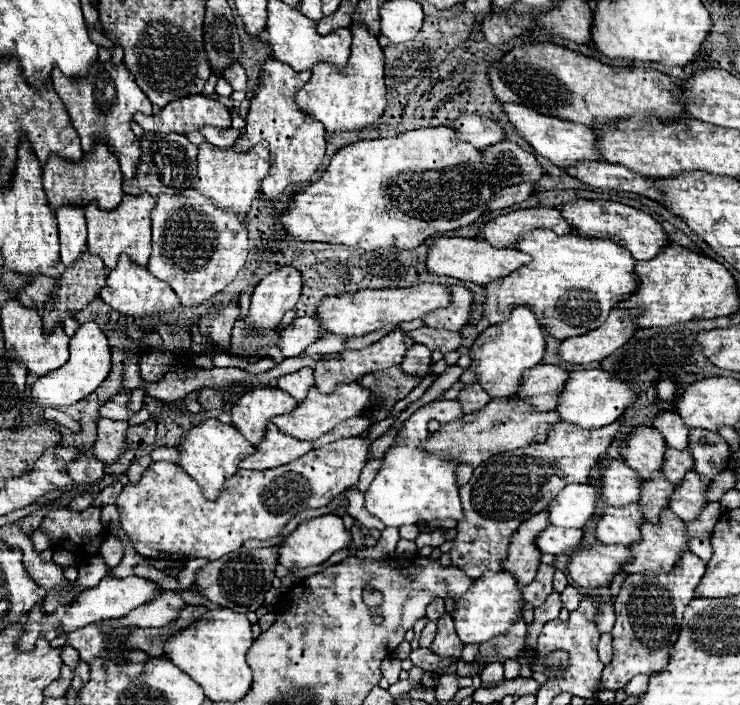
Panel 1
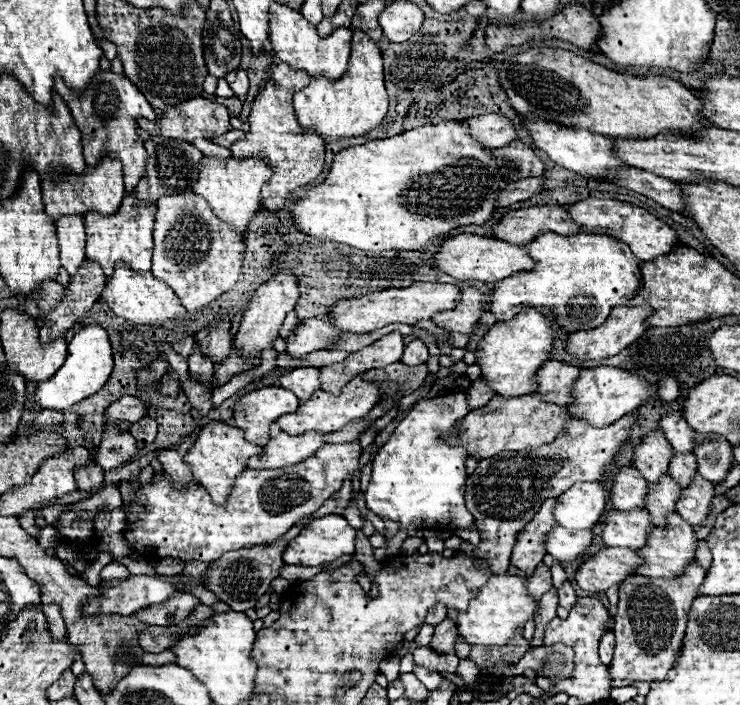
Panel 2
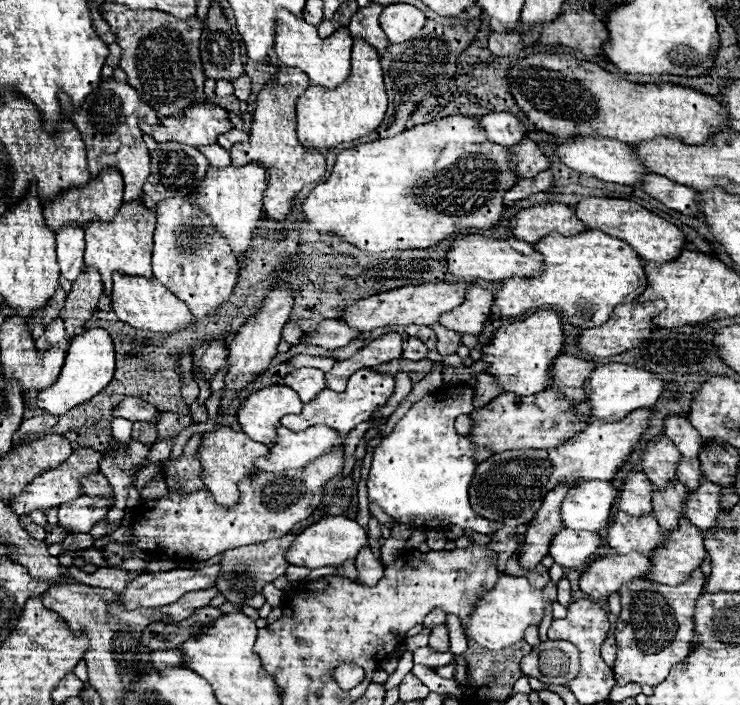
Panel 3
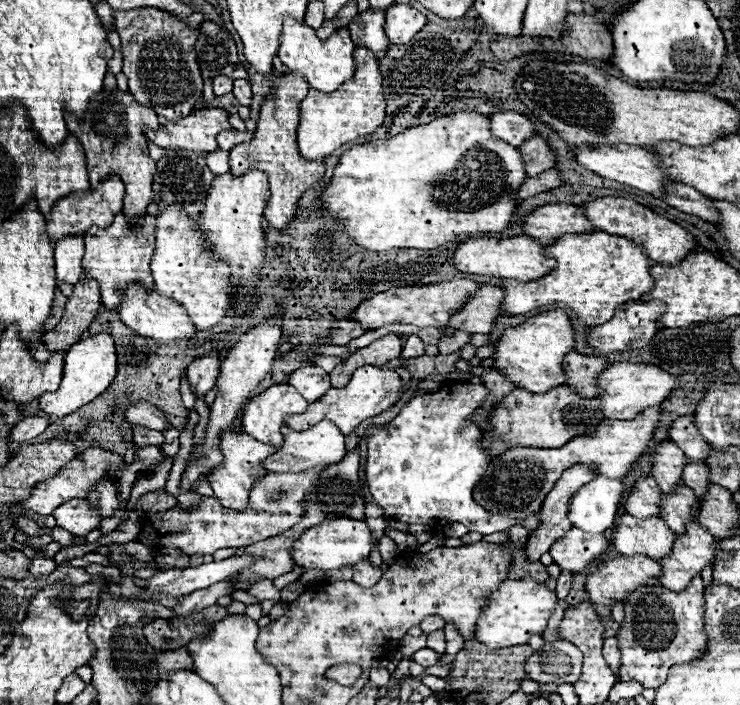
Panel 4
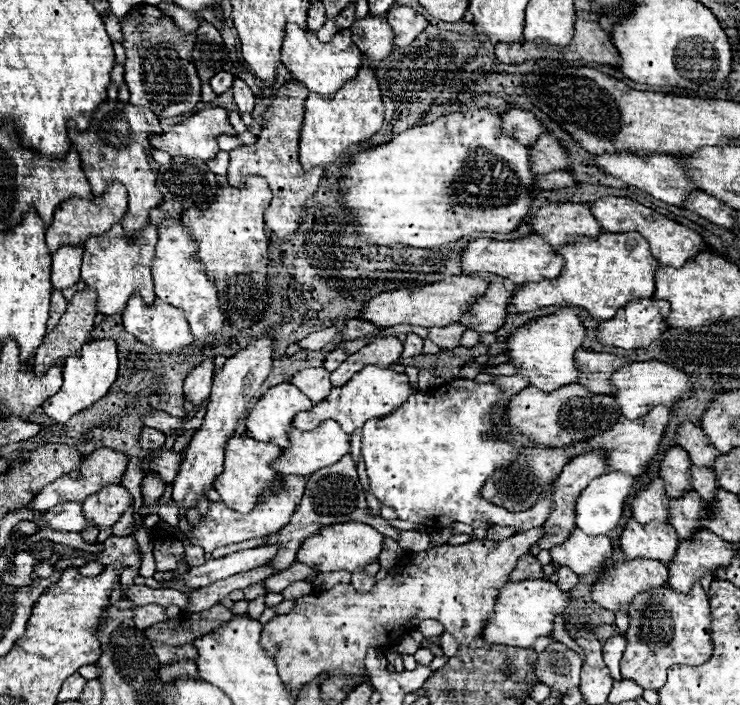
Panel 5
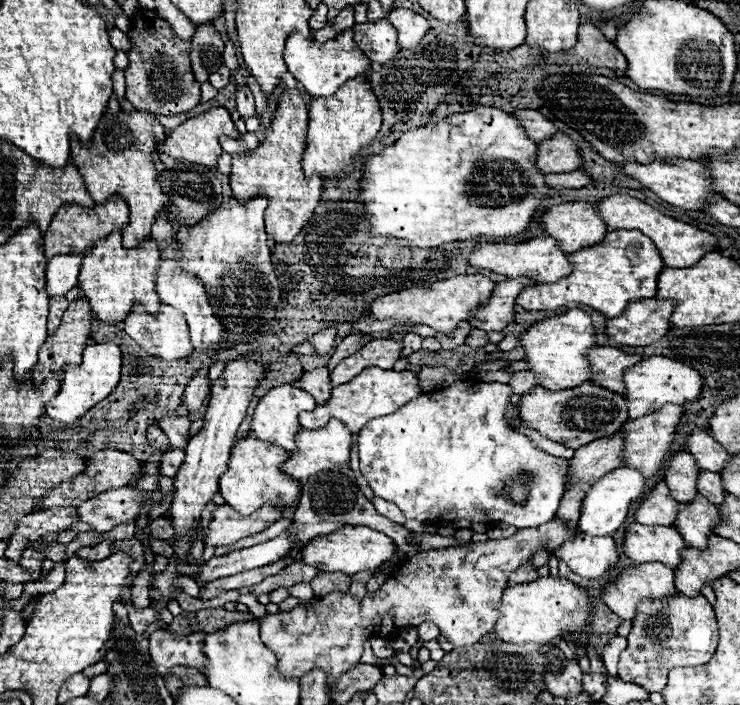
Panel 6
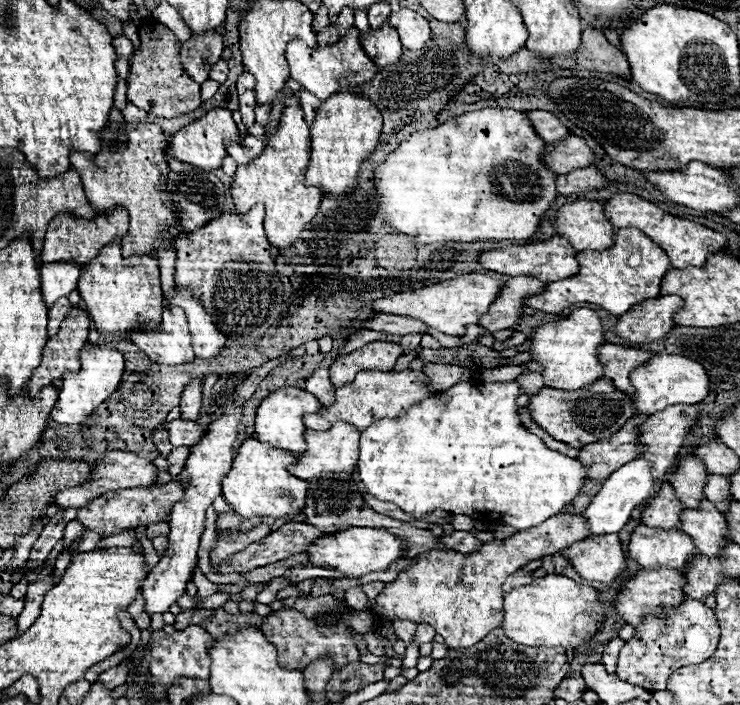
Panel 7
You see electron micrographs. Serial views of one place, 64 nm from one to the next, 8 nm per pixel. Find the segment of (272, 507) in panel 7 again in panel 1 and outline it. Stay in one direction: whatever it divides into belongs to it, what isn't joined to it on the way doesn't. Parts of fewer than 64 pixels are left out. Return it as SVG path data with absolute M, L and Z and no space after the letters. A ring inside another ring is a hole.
M206 420L192 428L186 436L180 438L180 464L188 476L192 476L204 490L208 500L218 500L224 490L224 480L232 478L238 470L238 462L256 452L254 444L248 444L244 436L230 424L222 424L220 420Z

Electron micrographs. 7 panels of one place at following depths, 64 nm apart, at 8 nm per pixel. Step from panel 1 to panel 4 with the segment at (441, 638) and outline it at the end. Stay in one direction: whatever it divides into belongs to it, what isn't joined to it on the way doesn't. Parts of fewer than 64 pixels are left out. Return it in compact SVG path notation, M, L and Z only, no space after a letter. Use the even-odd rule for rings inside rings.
M432 632L432 636L428 636L428 648L444 654L446 642L444 642L444 632Z

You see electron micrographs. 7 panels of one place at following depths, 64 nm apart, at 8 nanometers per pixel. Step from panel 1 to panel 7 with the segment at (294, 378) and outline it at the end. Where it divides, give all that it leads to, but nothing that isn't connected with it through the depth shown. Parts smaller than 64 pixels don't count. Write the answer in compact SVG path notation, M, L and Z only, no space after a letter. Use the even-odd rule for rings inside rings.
M328 368L314 370L314 374L306 378L304 390L310 392L310 394L314 394L324 406L334 404L334 400L336 400L336 388L332 386L332 382L328 378Z

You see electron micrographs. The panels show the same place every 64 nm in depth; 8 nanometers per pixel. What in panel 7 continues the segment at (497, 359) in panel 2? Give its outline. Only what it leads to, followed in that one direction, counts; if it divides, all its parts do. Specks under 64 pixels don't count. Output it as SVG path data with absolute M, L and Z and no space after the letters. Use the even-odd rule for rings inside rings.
M572 310L568 318L540 326L530 338L534 342L534 362L540 362L544 366L542 376L546 386L560 390L580 390L604 376L604 366L598 358L598 348L604 344L604 326L596 310Z

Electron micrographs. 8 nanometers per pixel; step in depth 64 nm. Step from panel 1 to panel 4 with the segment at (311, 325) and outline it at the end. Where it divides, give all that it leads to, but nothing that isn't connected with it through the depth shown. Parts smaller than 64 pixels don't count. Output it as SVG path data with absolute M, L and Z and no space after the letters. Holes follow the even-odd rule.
M336 320L332 324L332 332L328 336L328 344L338 344L344 346L350 340L362 336L364 332L368 332L368 328L364 328L362 324L356 324L354 320Z

